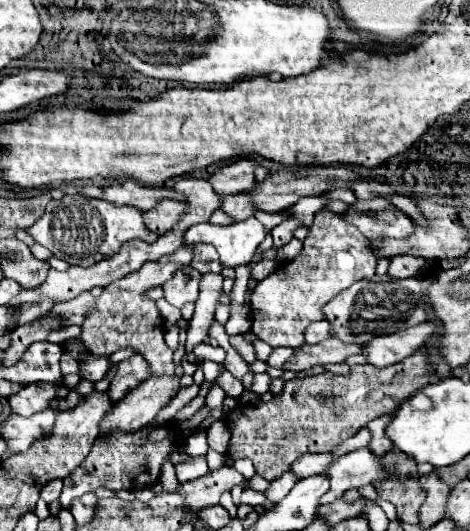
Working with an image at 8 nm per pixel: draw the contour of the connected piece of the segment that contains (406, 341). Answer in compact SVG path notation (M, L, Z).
M421 322L401 332L373 338L373 342L365 344L365 356L373 366L391 366L395 362L403 362L435 334L435 328L435 322Z

